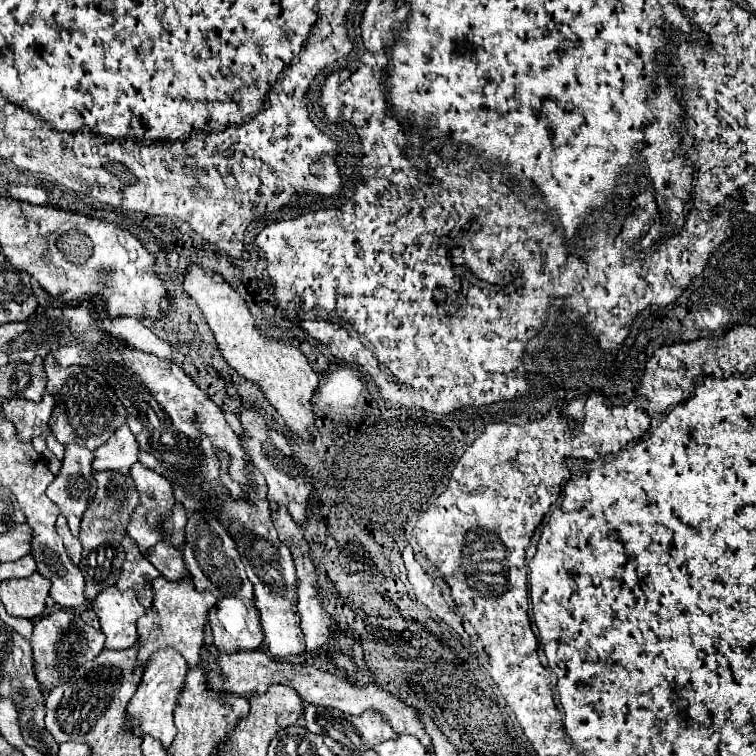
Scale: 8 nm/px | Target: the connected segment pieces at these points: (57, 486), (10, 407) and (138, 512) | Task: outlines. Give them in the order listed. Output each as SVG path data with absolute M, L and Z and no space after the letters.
M78 444L66 446L66 456L62 460L62 470L46 490L48 498L58 504L60 512L66 516L68 526L74 536L80 532L80 518L94 498L96 482L92 478L92 458L94 454Z
M44 392L40 402L24 398L8 398L2 402L4 418L10 420L18 430L18 440L30 442L36 436L42 436L48 430L48 420L54 408L54 398Z
M136 462L130 468L130 476L140 494L140 504L130 516L130 526L126 528L126 532L130 534L130 538L134 538L136 546L142 552L148 552L150 546L162 540L162 534L158 534L158 530L154 528L158 526L162 514L170 514L176 500L170 482L164 476L146 470L142 464Z

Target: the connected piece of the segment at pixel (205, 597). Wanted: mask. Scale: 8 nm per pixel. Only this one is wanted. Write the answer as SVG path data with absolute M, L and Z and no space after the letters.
M186 574L182 580L164 580L156 578L152 582L154 590L154 602L146 610L146 616L138 620L138 634L140 634L140 654L138 658L142 662L148 662L152 652L160 648L176 648L188 662L188 666L194 666L194 662L200 660L200 648L204 644L204 626L208 620L208 612L216 606L216 600L212 594L198 592L192 584L190 574Z

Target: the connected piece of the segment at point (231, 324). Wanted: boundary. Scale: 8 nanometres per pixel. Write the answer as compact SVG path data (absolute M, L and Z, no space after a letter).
M192 264L182 286L196 300L198 308L206 316L206 322L212 328L218 348L226 358L226 362L232 368L236 368L240 376L254 382L262 390L264 398L276 408L280 418L296 436L300 436L302 440L312 440L314 438L312 428L316 420L312 410L312 396L314 396L314 390L318 388L318 376L308 364L306 356L292 344L274 342L260 336L248 306L240 298L240 294L232 290L230 284L224 282L220 274L206 272L198 264Z

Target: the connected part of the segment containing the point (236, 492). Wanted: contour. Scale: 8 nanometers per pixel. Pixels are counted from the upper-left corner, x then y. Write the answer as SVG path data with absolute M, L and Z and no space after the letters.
M222 454L222 456L220 456L220 460L222 460L222 482L224 482L224 486L230 490L230 494L232 494L234 498L240 498L240 496L244 496L244 492L242 492L242 486L240 486L238 482L232 482L232 480L226 476L226 468L228 468L226 454Z

